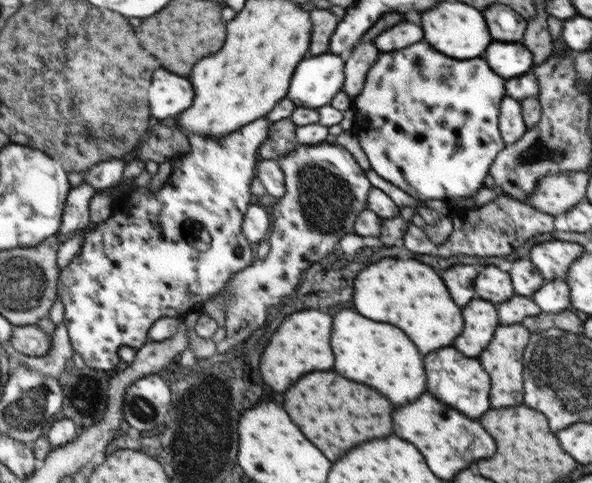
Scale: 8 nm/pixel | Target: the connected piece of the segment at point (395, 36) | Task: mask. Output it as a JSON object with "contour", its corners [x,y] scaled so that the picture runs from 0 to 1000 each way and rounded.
{"contour":[[[676,46],[660,60],[642,68],[627,89],[632,89],[644,110],[662,108],[715,85],[715,72],[708,52]]]}

